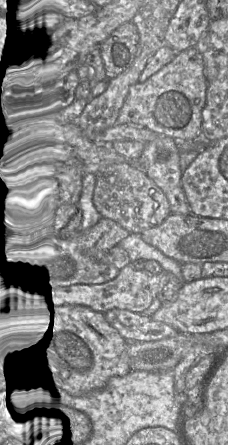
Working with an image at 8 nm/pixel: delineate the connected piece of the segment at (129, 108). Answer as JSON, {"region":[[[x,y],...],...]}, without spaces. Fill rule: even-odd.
{"region":[[[191,47],[178,52],[171,62],[145,82],[138,82],[130,87],[116,124],[147,128],[176,141],[198,140],[202,131],[206,90],[203,58],[196,47]]]}

